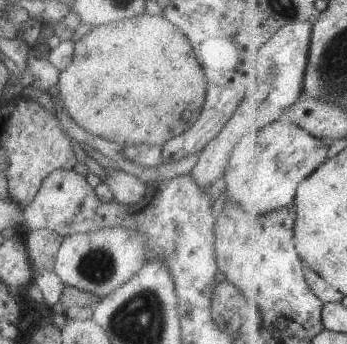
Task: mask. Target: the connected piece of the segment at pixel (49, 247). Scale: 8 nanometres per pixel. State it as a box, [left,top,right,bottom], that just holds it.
[24,228,62,270]

